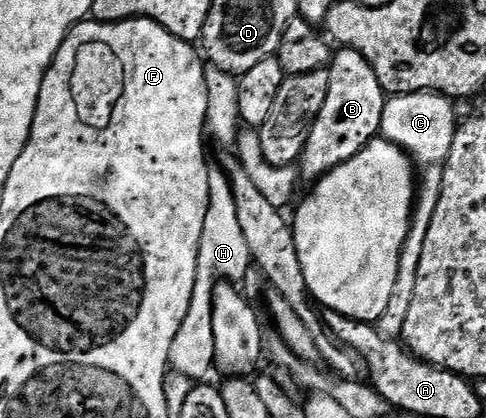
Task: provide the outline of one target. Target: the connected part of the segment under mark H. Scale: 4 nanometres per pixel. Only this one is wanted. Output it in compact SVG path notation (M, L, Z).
M208 165L209 172L209 208L205 211L205 224L201 227L201 244L197 256L197 280L193 284L193 300L189 300L189 312L185 320L181 320L181 329L177 336L173 336L173 348L171 349L170 369L177 374L187 374L193 380L203 380L207 373L212 373L215 365L215 353L213 352L213 292L221 280L232 284L242 283L242 278L247 273L252 273L253 263L249 244L237 221L237 204L233 201L233 190L224 173L222 165Z

